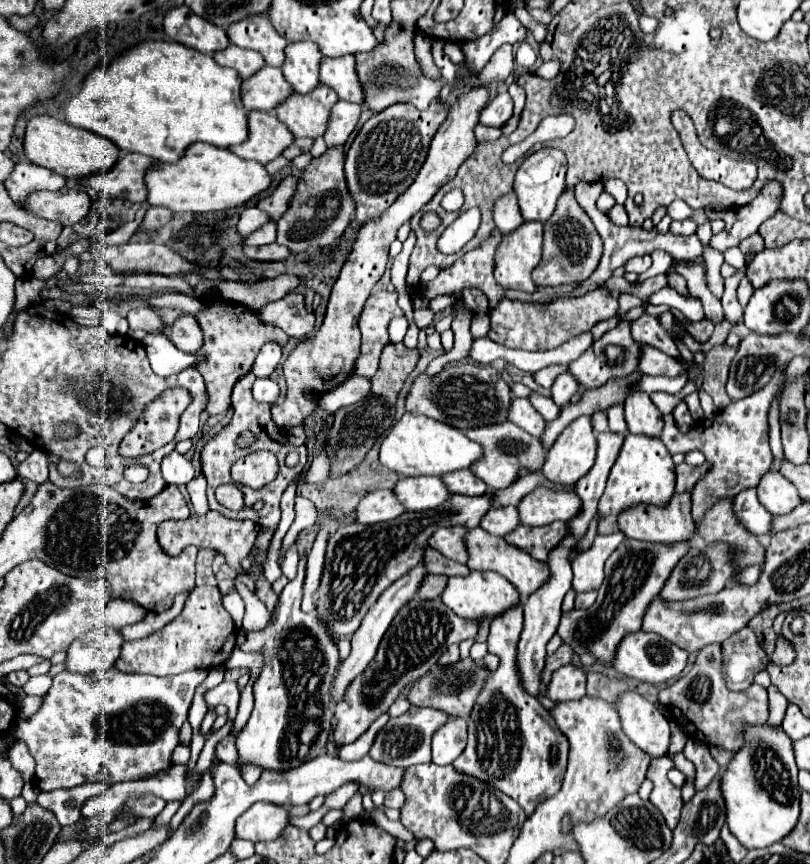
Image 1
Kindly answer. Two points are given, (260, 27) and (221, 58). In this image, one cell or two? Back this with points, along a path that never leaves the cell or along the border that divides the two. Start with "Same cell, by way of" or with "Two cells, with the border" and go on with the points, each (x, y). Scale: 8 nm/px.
Two cells, with the border (231, 43), (235, 44), (236, 46), (239, 46), (240, 48), (255, 50), (256, 52), (259, 52), (266, 59), (267, 65)

